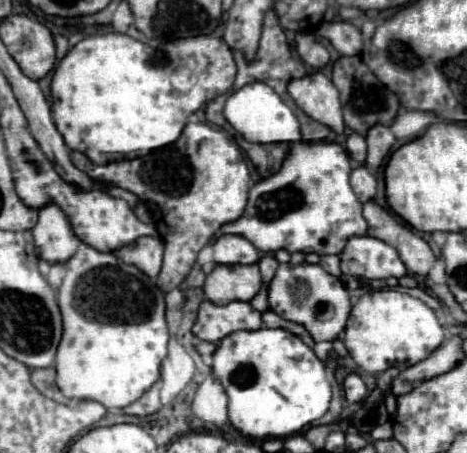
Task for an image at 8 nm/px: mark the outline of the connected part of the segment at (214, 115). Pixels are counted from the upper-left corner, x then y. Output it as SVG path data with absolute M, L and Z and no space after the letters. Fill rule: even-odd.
M221 94L215 100L209 100L205 104L205 116L207 116L207 120L211 124L221 126L221 128L225 126L225 118L223 118L223 104L225 104L225 100L227 100L227 94Z

